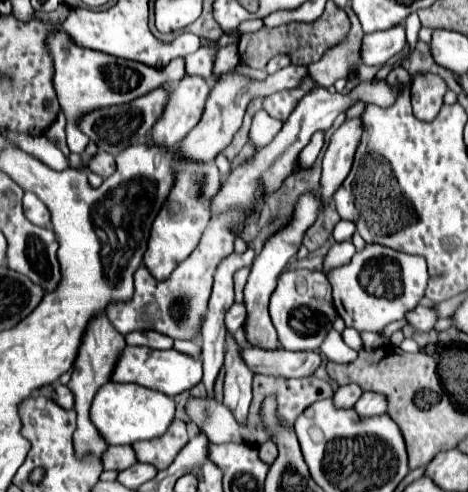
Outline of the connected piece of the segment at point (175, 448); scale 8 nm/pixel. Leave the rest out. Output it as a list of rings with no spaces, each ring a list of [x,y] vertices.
[[[175,419],[165,435],[151,441],[137,441],[133,443],[133,449],[141,463],[151,463],[157,469],[167,469],[187,441],[187,425],[181,419]]]

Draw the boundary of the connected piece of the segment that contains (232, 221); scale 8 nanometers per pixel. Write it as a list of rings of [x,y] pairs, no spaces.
[[[227,211],[225,215],[215,217],[197,249],[177,265],[177,269],[169,275],[167,281],[155,281],[147,267],[141,265],[135,271],[135,295],[129,303],[115,303],[109,305],[107,309],[107,317],[113,323],[113,327],[121,333],[133,333],[133,331],[159,331],[167,337],[173,339],[197,339],[201,333],[201,319],[205,317],[207,311],[207,301],[211,295],[211,287],[213,287],[213,275],[221,263],[221,259],[225,259],[225,255],[233,253],[233,235],[229,233],[229,227],[241,223],[243,215],[241,211]]]

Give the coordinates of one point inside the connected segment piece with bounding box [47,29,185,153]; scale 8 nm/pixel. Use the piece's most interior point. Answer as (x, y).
(85, 80)

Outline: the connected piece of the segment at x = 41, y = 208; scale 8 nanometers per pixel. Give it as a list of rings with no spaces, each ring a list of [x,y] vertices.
[[[25,193],[23,197],[23,211],[25,217],[39,227],[49,227],[49,209],[47,205],[33,193]]]

